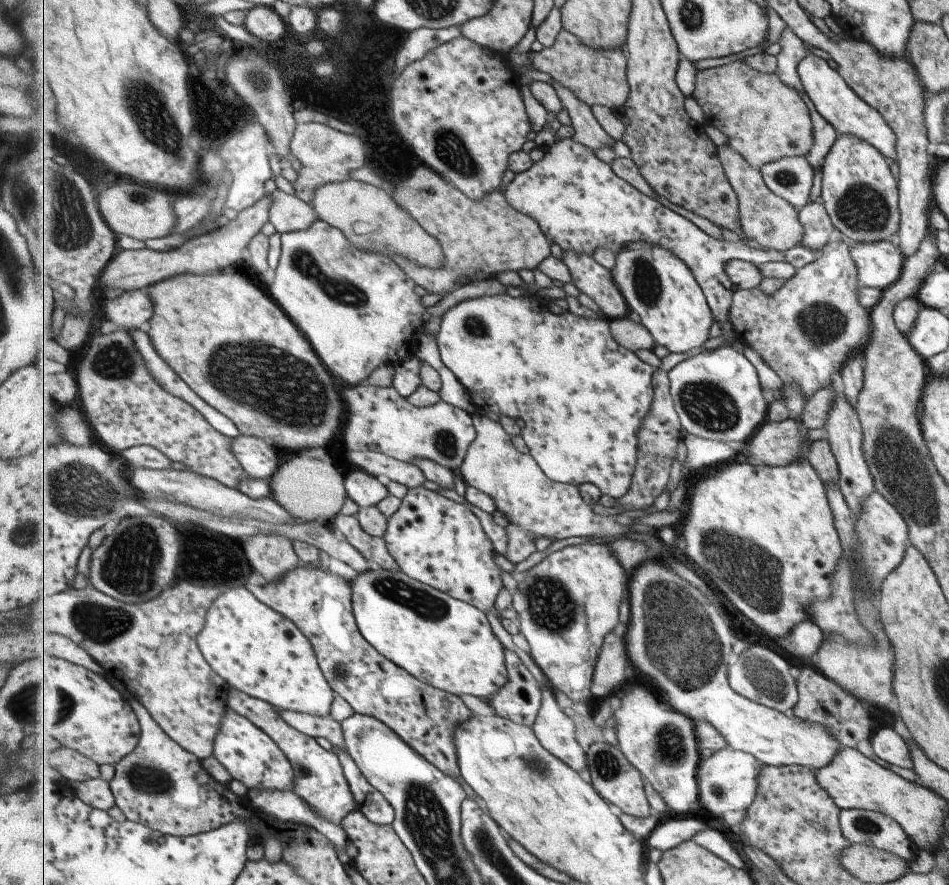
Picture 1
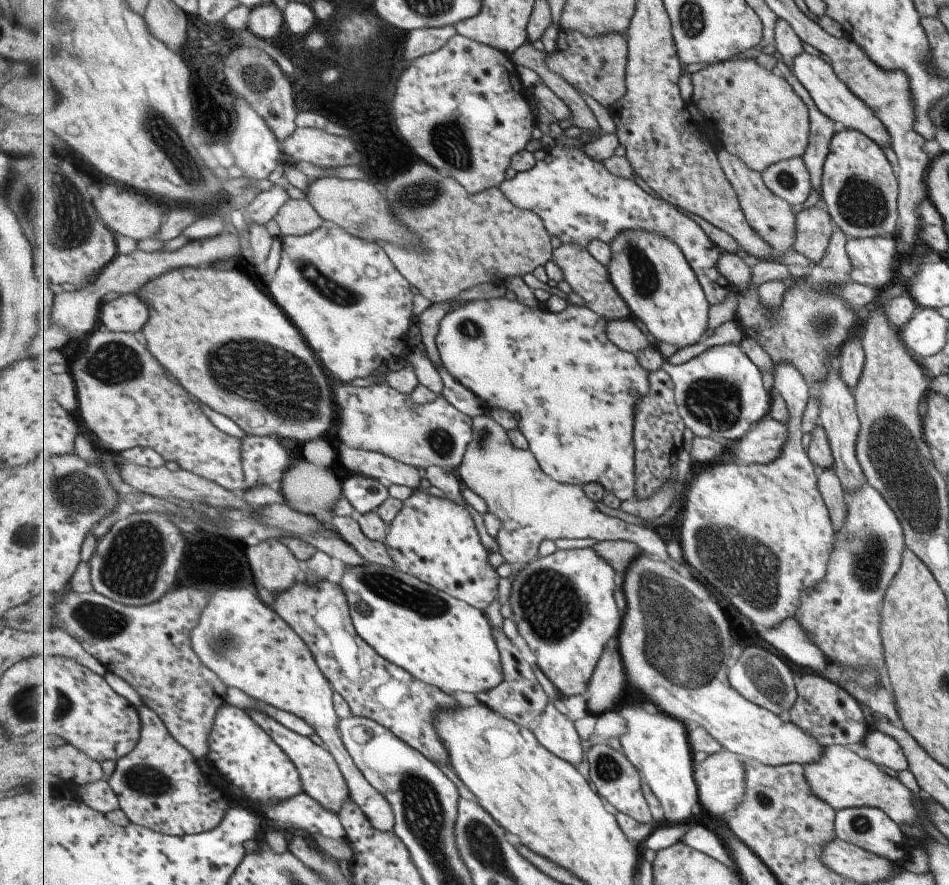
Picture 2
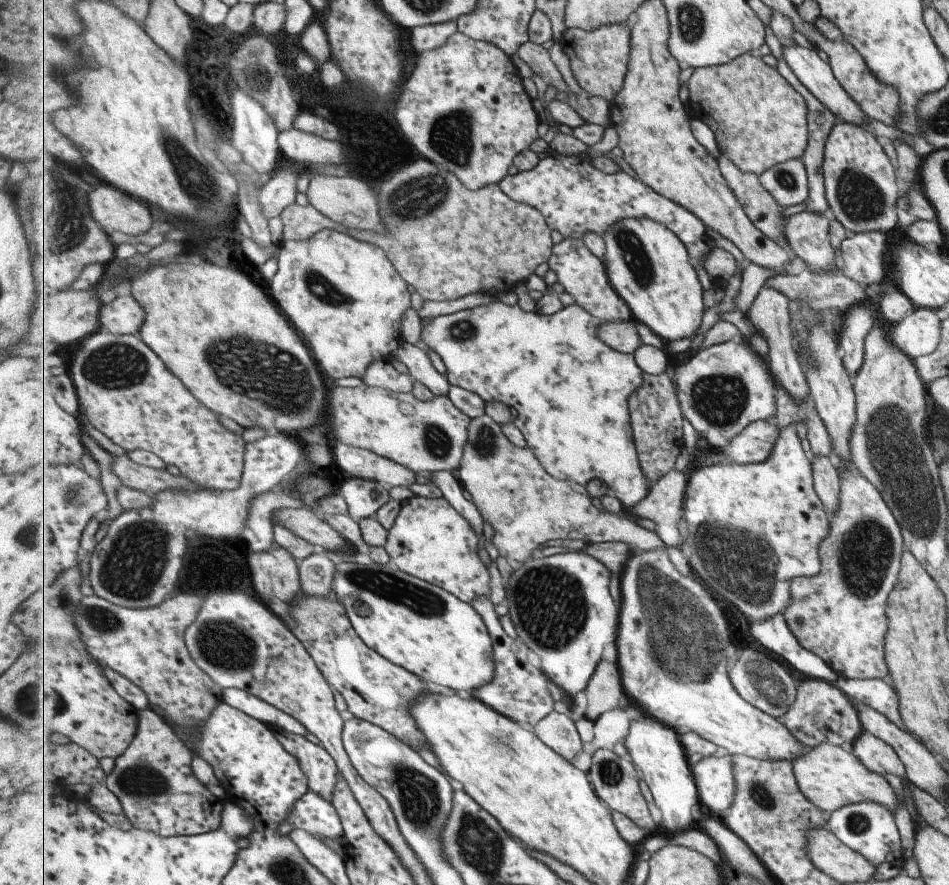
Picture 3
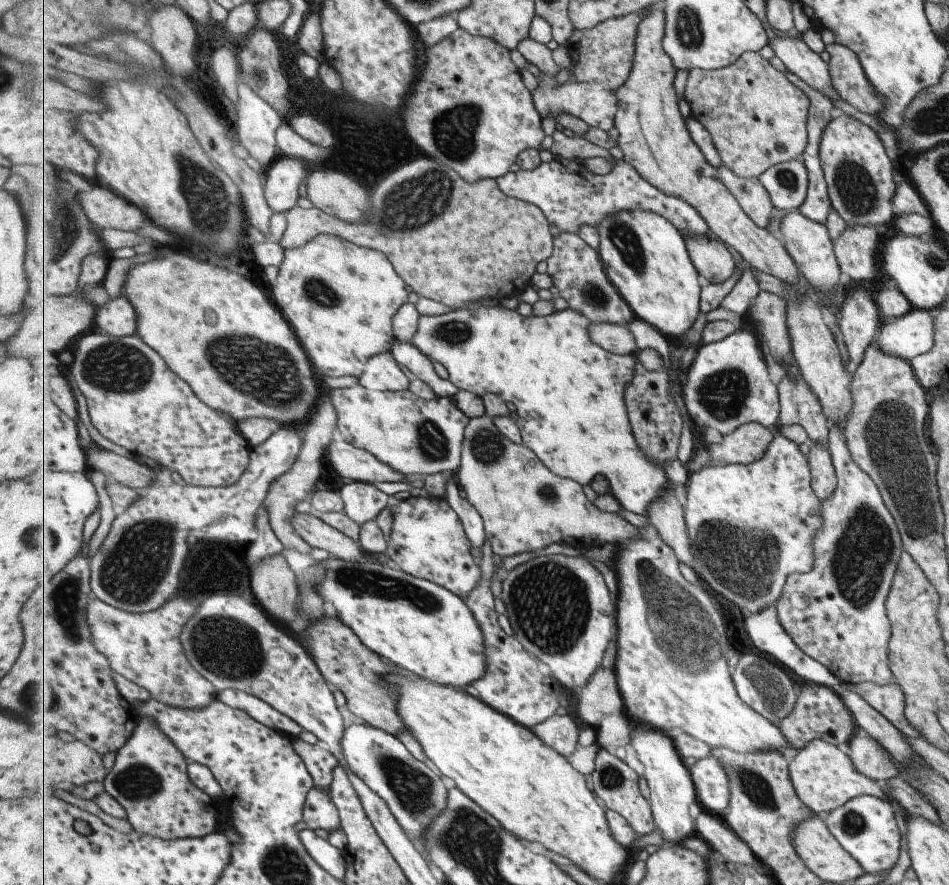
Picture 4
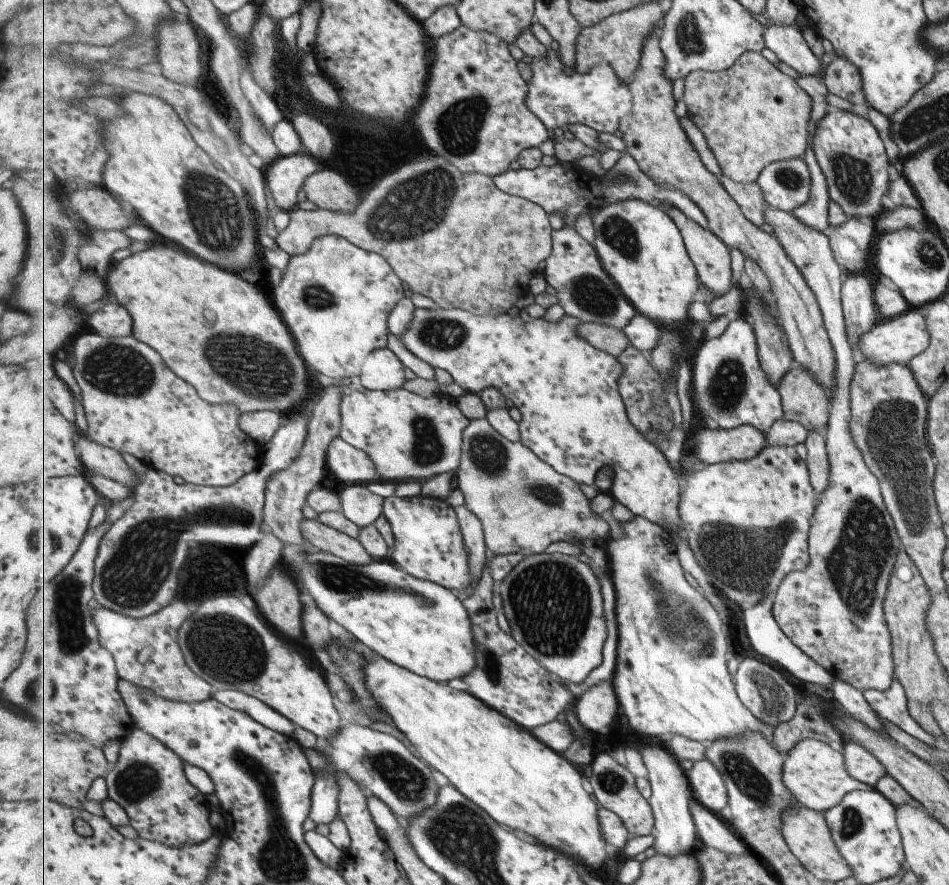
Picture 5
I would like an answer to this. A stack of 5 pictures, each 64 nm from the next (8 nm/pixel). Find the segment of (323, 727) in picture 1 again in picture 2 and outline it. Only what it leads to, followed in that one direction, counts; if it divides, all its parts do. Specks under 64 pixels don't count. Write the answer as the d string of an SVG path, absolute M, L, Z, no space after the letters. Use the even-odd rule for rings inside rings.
M228 687L228 699L227 703L230 705L239 707L240 709L245 708L263 708L267 714L273 716L275 719L279 720L281 724L287 726L293 730L293 732L299 732L305 736L311 736L317 734L317 730L301 716L293 714L289 711L281 710L273 705L267 705L266 703L261 703L254 698L251 698L248 694L245 694L242 690L237 687Z

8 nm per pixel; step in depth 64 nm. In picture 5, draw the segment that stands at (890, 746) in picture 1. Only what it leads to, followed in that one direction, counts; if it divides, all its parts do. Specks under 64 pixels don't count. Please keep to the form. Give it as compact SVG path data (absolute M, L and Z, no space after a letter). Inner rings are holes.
M852 741L845 742L840 750L844 758L844 772L867 787L872 788L876 781L886 774L873 756Z

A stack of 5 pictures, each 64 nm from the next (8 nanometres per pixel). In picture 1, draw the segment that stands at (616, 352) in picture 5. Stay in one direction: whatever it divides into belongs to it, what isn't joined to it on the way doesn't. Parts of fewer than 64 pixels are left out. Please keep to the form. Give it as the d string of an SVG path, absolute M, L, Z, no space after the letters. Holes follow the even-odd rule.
M623 317L611 321L610 330L617 342L625 346L629 351L652 350L656 346L656 340L652 332L645 324L631 317Z

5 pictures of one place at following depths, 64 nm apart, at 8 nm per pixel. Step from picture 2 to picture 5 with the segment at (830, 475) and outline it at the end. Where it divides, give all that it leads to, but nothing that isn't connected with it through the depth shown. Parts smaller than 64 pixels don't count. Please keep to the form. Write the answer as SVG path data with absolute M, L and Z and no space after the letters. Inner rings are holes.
M809 429L806 432L806 440L803 442L807 449L809 481L812 482L812 488L816 490L817 495L826 488L828 478L828 459L824 450L823 431Z

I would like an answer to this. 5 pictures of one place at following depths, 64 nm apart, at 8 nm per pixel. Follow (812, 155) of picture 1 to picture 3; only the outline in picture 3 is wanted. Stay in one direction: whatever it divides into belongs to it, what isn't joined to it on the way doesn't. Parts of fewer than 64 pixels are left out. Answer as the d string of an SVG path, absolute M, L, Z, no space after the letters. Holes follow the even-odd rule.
M769 32L766 38L766 44L771 48L771 52L777 59L777 67L779 72L801 93L804 97L805 104L808 107L808 147L805 148L804 155L801 160L804 163L804 168L807 170L807 178L809 180L809 204L807 204L805 211L815 212L815 214L828 214L827 201L825 200L825 190L823 190L823 175L822 175L822 162L823 162L823 146L825 146L825 138L831 132L831 128L837 122L835 116L807 90L802 84L801 80L797 78L793 69L787 64L787 60L783 58L783 47L781 40L775 36L775 33Z

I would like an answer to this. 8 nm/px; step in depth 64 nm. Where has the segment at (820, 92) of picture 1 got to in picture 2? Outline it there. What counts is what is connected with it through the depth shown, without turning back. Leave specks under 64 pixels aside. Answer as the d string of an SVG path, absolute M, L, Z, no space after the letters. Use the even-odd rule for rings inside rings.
M801 51L801 54L795 58L793 62L793 68L795 68L795 76L801 82L801 86L807 90L807 94L813 100L815 108L821 111L821 114L826 114L827 118L833 122L838 129L855 130L855 132L862 132L865 136L869 137L871 142L875 142L880 149L889 148L891 146L891 140L889 140L889 134L885 130L885 126L879 122L879 118L873 116L873 112L859 100L856 96L853 96L847 87L837 76L835 72L827 62L815 56L815 54L807 54L805 51Z

